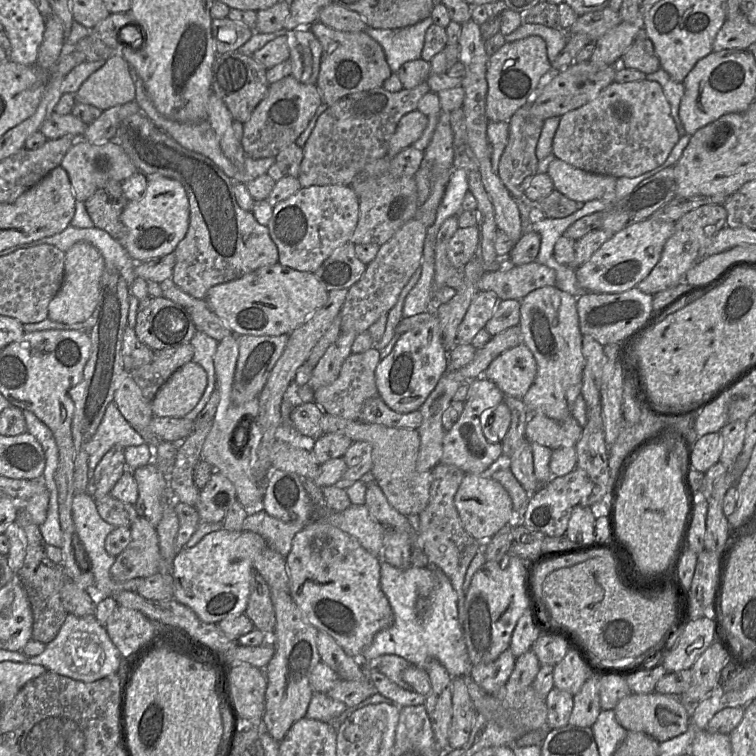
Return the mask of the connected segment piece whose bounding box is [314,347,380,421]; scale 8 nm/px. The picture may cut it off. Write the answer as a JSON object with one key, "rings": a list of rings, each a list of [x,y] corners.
{"rings":[[[374,347],[365,352],[351,354],[343,362],[337,378],[314,391],[314,402],[324,413],[357,421],[364,402],[377,395],[375,370],[379,362],[380,353]]]}

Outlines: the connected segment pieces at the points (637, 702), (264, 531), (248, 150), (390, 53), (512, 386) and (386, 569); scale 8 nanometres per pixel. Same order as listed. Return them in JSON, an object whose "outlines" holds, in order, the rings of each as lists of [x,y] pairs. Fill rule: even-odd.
{"outlines":[[[[656,692],[650,694],[631,693],[617,703],[614,712],[617,722],[625,730],[647,734],[659,743],[685,733],[690,724],[690,714],[678,697]]],[[[264,510],[249,514],[244,520],[242,530],[261,535],[268,546],[287,557],[296,533],[305,527],[305,523],[284,522],[270,516]]],[[[292,75],[269,84],[266,96],[243,123],[240,143],[245,155],[250,158],[275,158],[286,146],[296,143],[321,103],[317,85],[301,83]]],[[[430,17],[404,28],[399,29],[377,29],[367,27],[363,32],[374,39],[382,47],[386,61],[391,72],[396,74],[398,69],[406,62],[421,58],[421,52],[424,45],[424,38],[428,27],[433,24]]],[[[523,343],[497,356],[484,372],[484,378],[494,382],[505,396],[522,399],[537,374],[533,353]]],[[[383,560],[380,586],[392,608],[394,622],[390,628],[374,636],[371,644],[361,653],[361,660],[373,662],[382,655],[397,655],[424,669],[426,661],[434,658],[452,678],[469,677],[473,665],[458,616],[458,595],[448,577],[435,566],[398,569]],[[422,600],[426,601],[426,608],[419,614],[418,602]]]]}

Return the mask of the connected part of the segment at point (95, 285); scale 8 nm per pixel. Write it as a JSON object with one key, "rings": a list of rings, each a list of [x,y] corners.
{"rings":[[[86,241],[72,245],[65,252],[63,282],[48,305],[47,319],[63,324],[76,324],[89,319],[97,306],[104,271],[104,258],[95,246]]]}

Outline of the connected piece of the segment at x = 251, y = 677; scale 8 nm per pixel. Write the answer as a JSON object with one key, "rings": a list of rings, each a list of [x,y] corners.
{"rings":[[[236,663],[229,673],[229,682],[231,697],[241,718],[261,725],[267,690],[264,670],[248,663]]]}

